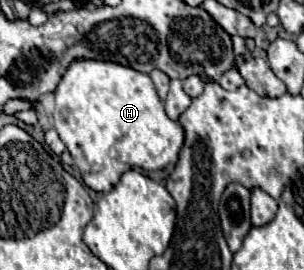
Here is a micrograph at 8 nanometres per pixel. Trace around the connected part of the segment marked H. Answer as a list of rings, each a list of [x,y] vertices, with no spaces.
[[[73,61],[65,71],[57,91],[55,91],[55,129],[65,143],[67,151],[73,155],[77,169],[81,171],[83,183],[97,193],[109,193],[121,179],[125,171],[143,169],[145,173],[163,171],[177,165],[179,151],[185,143],[185,131],[179,121],[165,115],[163,103],[153,87],[147,73],[139,73],[131,67],[105,61]]]

